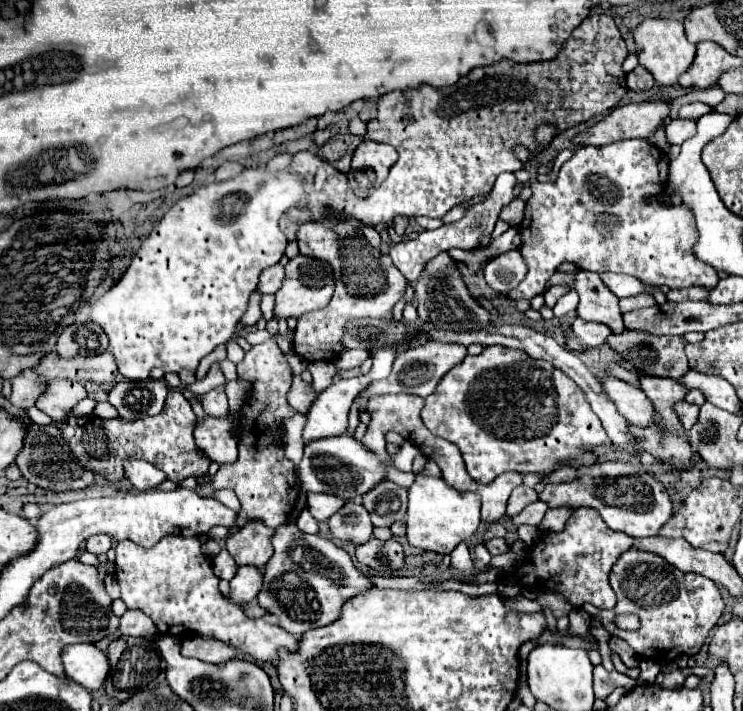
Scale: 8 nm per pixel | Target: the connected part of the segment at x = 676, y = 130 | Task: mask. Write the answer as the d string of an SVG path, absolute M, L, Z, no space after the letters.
M676 118L666 126L666 140L670 146L674 144L684 144L688 138L692 138L696 134L696 124L694 120L684 120L684 118Z

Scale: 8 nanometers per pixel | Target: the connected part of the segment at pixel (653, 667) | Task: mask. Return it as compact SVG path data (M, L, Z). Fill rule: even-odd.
M642 658L640 662L640 682L648 682L648 684L654 684L656 682L656 676L660 674L660 664L654 662L654 660L648 660L648 658Z

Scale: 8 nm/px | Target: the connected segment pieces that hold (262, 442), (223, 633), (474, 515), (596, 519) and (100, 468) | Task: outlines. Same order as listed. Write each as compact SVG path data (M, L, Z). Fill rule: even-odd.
M270 338L246 352L244 360L238 364L238 378L250 378L250 382L254 382L252 394L240 410L238 460L234 466L220 466L214 476L206 476L206 484L198 484L196 494L202 494L202 498L214 498L214 492L232 488L242 504L238 510L238 528L250 520L262 520L266 526L276 528L290 518L292 506L300 494L296 466L284 456L280 442L284 420L296 414L296 410L286 402L286 394L292 384L292 370L278 344Z
M164 536L156 546L142 548L130 540L122 540L116 544L116 582L122 590L122 600L128 608L142 610L150 616L160 630L160 634L180 634L180 632L196 632L202 636L212 636L220 642L236 646L240 652L250 654L262 662L276 662L280 650L294 652L298 650L298 638L288 634L278 626L278 618L267 614L261 618L248 618L240 606L234 606L226 600L218 590L218 578L212 572L210 558L206 558L200 550L198 538L184 538L184 536Z
M416 476L408 488L408 542L422 550L450 554L460 542L470 538L480 524L480 498L478 494L460 494L446 486L444 478Z
M578 508L568 518L562 532L550 532L550 536L536 542L536 564L520 566L520 584L530 588L536 580L536 590L548 590L552 586L552 592L562 592L574 608L580 608L584 602L590 602L596 608L612 608L616 604L616 594L608 584L608 574L614 562L630 550L632 544L634 538L610 530L600 514L590 508Z
M170 390L166 398L166 406L158 416L152 418L140 418L134 422L124 422L120 418L114 420L102 420L94 416L84 418L70 418L66 424L62 424L62 438L70 442L70 448L78 456L78 462L94 472L102 474L108 480L120 480L124 476L124 460L138 458L154 464L160 468L168 480L180 482L188 476L200 478L208 474L210 458L200 454L196 442L194 442L194 420L196 414L192 412L188 400L182 396L180 390Z

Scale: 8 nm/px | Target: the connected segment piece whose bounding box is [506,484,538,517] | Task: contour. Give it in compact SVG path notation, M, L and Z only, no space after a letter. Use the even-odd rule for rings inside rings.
M518 486L518 488L514 488L512 490L512 494L510 494L506 514L509 517L519 514L530 502L534 502L534 500L538 500L538 496L536 496L536 490L534 488L528 488L528 486Z

